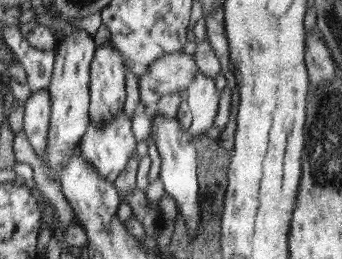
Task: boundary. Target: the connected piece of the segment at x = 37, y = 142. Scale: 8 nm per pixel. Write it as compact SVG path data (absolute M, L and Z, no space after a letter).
M48 88L30 95L25 104L23 131L25 131L38 159L42 161L45 173L56 182L59 173L47 163L48 131L50 126L51 101Z

